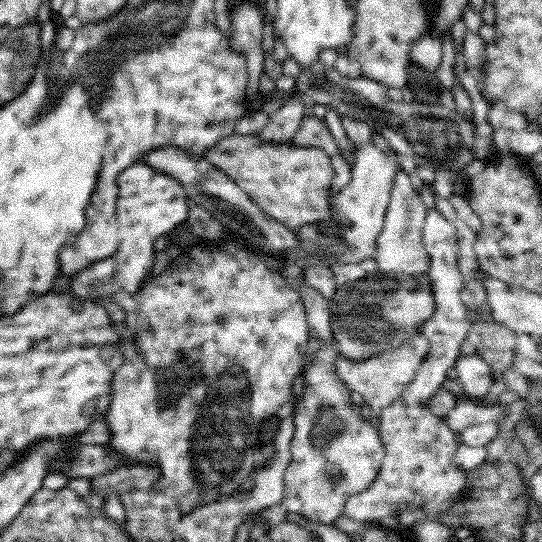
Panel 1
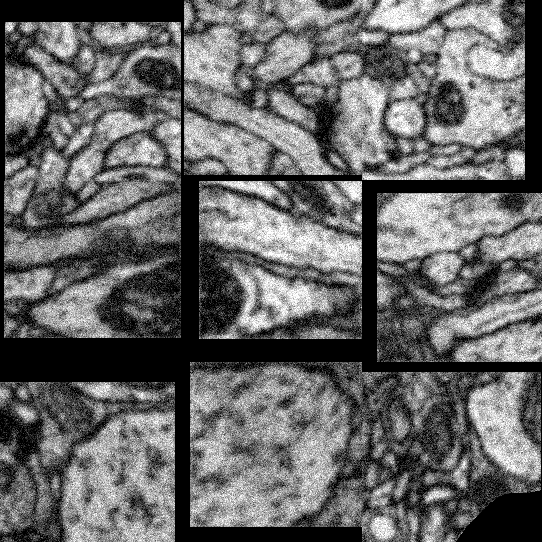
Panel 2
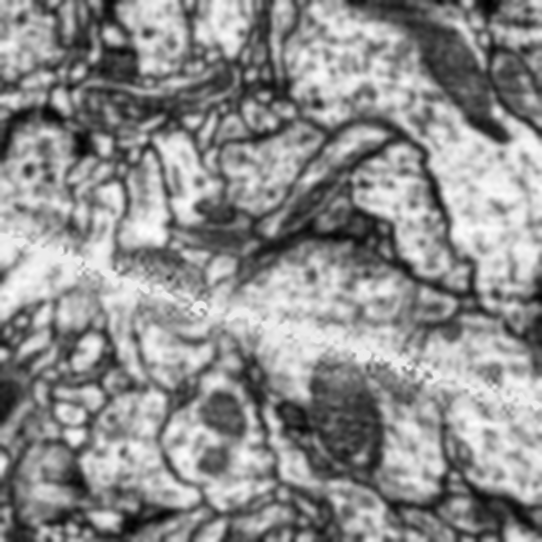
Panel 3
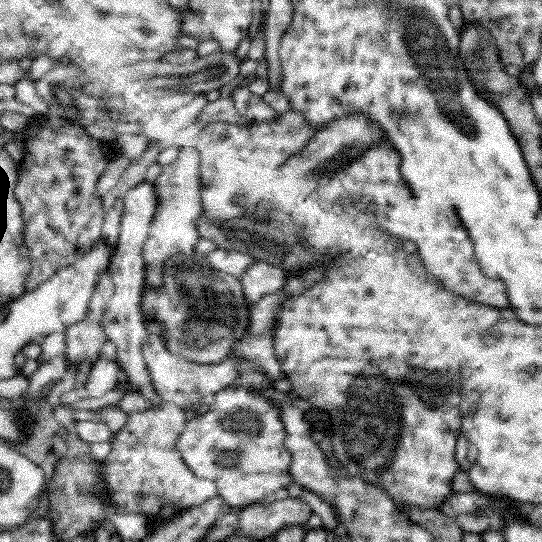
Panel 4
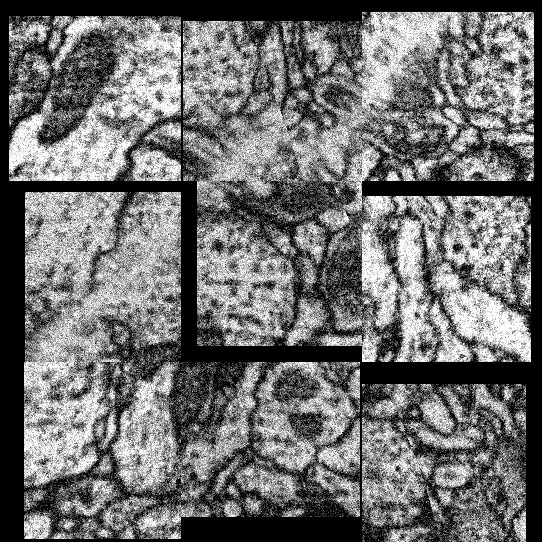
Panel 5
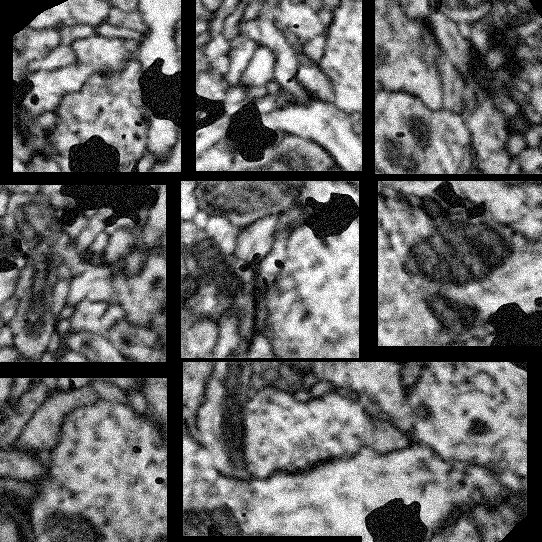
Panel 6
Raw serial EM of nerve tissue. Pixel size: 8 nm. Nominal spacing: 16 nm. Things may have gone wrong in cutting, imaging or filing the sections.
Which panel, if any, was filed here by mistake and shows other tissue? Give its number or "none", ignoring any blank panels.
2

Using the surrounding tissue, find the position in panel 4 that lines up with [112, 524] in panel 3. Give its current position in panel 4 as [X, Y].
[137, 527]

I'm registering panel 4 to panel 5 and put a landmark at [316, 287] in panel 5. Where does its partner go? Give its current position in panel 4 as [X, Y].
[251, 324]

